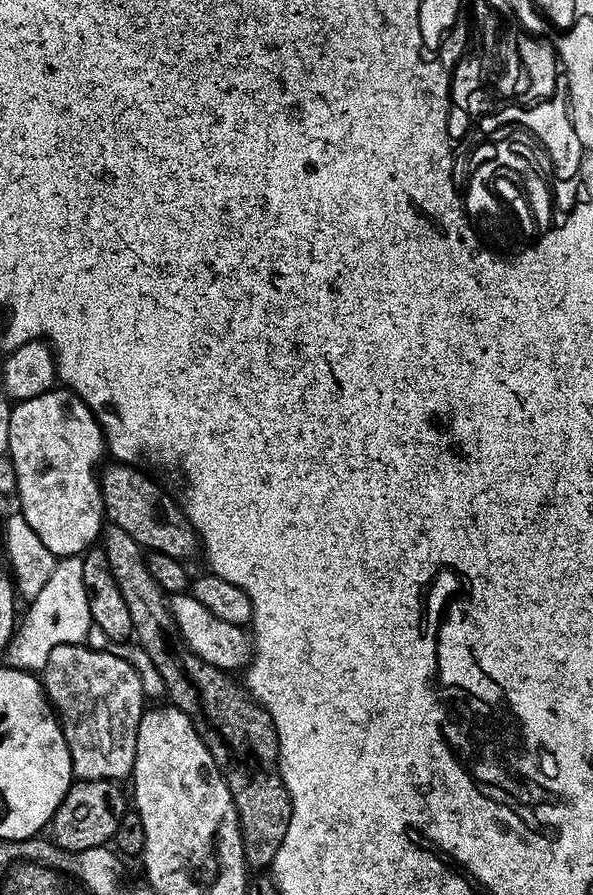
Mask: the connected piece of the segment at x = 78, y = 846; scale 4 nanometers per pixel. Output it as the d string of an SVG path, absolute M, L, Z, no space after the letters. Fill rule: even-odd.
M73 779L68 793L52 816L50 839L62 850L74 853L107 845L115 837L118 822L126 811L124 792L120 788L123 787L114 780Z

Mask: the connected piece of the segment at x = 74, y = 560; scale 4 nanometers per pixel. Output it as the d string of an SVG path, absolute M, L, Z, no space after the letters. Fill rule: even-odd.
M66 556L57 559L54 566L54 574L50 574L49 580L46 582L46 586L42 586L42 590L38 594L38 598L34 598L28 605L28 613L23 613L22 619L19 621L18 627L13 631L12 638L8 642L6 649L6 655L8 655L7 663L13 668L20 668L24 672L30 672L33 674L39 673L46 666L46 658L50 658L50 650L54 650L54 646L62 646L63 644L78 644L87 641L88 628L90 632L90 625L92 619L90 618L90 610L88 609L88 603L86 602L86 594L84 593L84 583L82 582L82 559L80 556Z

